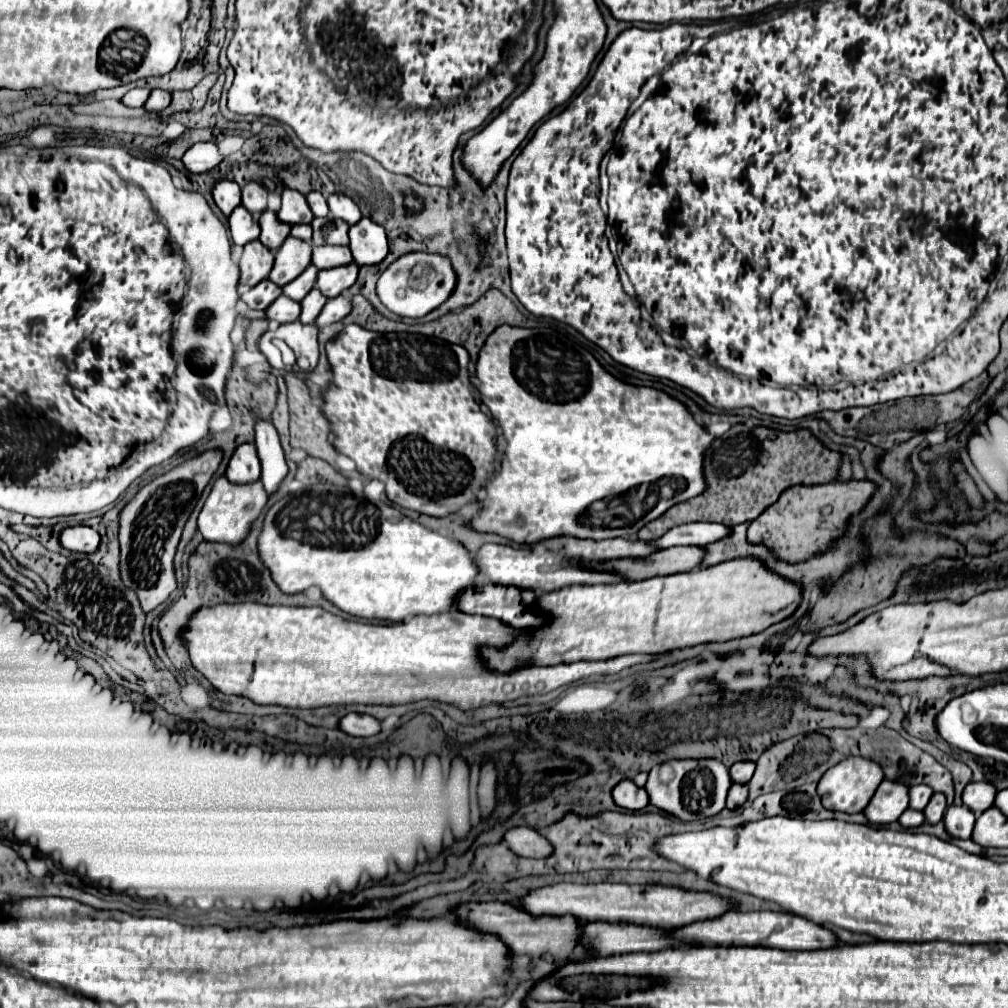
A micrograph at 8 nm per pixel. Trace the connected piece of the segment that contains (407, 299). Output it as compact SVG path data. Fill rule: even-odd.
M409 252L397 258L387 266L377 282L377 296L379 300L397 316L405 318L421 318L433 308L437 308L455 288L455 272L451 270L451 262L445 256L425 254L425 252ZM417 266L417 288L411 286L411 272Z

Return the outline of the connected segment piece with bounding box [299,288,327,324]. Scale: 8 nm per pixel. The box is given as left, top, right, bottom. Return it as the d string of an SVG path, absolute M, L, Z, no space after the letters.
M313 288L303 300L301 300L301 316L299 320L303 324L313 324L313 318L317 318L317 314L321 312L321 306L327 302L327 298L323 294L319 294L317 288Z

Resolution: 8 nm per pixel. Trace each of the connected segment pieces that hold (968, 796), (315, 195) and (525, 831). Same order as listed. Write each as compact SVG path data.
M971 782L963 790L963 804L975 816L981 816L981 812L985 812L987 808L993 806L995 794L997 794L997 790L989 782Z
M317 190L309 192L307 194L307 202L309 202L309 206L311 206L311 210L313 210L315 216L327 216L329 214L327 200L325 200L325 196L321 192L317 192Z
M515 826L509 828L503 836L503 840L509 844L509 850L515 852L517 856L527 856L527 858L547 858L551 854L551 846L549 842L545 842L545 838L533 830L533 828L525 828L525 826Z

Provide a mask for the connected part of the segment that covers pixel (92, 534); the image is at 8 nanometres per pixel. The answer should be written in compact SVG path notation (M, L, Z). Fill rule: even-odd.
M73 526L61 532L61 544L63 548L71 552L95 552L101 544L101 536L91 526Z

